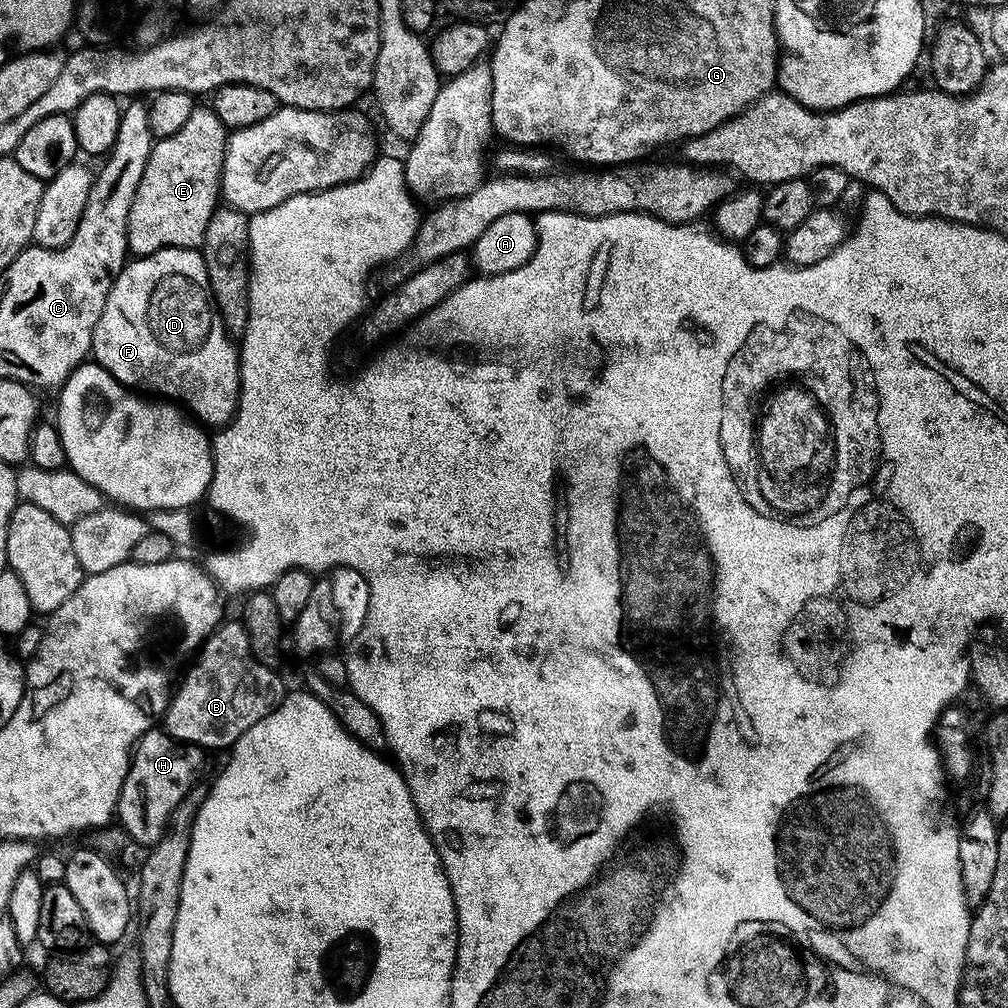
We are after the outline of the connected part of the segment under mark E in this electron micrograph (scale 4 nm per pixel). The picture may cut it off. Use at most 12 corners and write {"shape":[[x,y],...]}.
{"shape":[[211,107],[157,139],[128,251],[199,249],[229,133]]}

